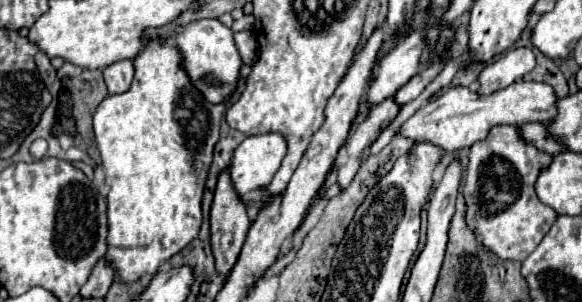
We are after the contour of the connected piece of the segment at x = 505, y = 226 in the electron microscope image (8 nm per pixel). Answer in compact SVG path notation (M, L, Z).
M509 124L491 128L487 138L471 146L463 188L467 224L477 240L503 260L523 262L557 218L557 212L535 196L535 180L547 164L551 164L551 154L527 144L523 136L519 136L519 128Z

